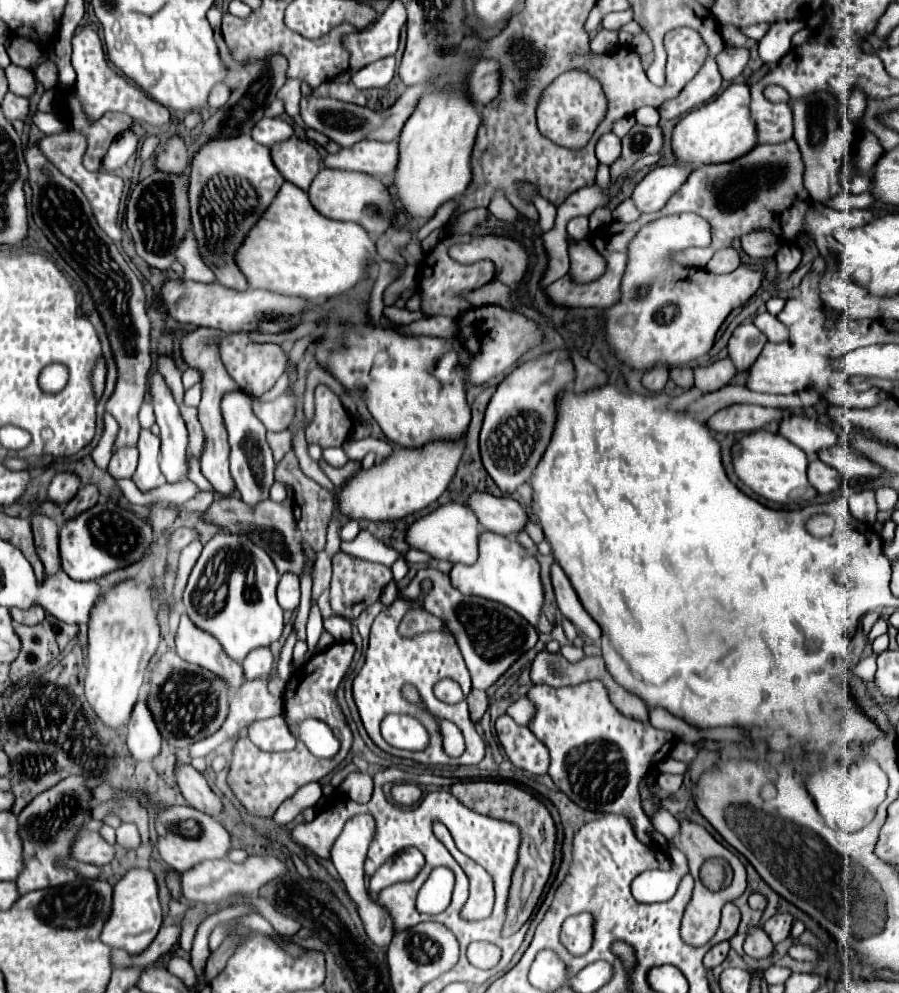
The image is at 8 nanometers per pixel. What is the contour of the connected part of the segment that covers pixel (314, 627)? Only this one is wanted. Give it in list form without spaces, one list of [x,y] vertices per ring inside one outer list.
[[[312,602],[310,606],[310,614],[308,614],[308,624],[306,624],[306,634],[308,634],[308,650],[314,654],[314,646],[318,642],[318,636],[322,632],[322,615],[320,608],[316,602]]]

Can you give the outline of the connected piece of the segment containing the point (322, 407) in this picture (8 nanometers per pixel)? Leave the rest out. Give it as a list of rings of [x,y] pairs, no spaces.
[[[316,386],[316,414],[306,428],[308,444],[316,442],[322,448],[340,446],[352,430],[352,418],[344,410],[340,398],[326,386]]]

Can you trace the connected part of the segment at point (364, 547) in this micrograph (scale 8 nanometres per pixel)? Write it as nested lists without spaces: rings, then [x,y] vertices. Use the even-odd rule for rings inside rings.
[[[360,532],[352,542],[342,542],[340,546],[342,552],[346,552],[348,556],[354,558],[362,558],[368,562],[378,562],[384,566],[392,566],[398,560],[396,550],[392,550],[390,546],[382,544],[380,540],[374,540],[370,532]]]

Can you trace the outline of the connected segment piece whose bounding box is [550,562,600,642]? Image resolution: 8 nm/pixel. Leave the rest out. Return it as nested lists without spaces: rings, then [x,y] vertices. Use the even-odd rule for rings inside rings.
[[[552,562],[550,566],[550,580],[552,580],[552,588],[554,588],[554,596],[556,596],[556,604],[560,608],[560,612],[572,620],[572,624],[576,628],[580,628],[582,632],[586,632],[586,636],[594,642],[598,642],[600,638],[600,626],[588,616],[588,612],[582,608],[578,594],[574,592],[570,580],[566,578],[566,574],[562,572],[562,568]]]

